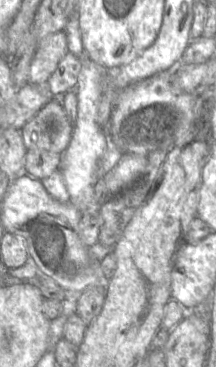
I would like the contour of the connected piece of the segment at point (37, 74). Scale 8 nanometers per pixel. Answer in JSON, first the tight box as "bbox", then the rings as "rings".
{"bbox":[27,30,68,84],"rings":[[[64,30],[40,40],[30,65],[27,84],[45,84],[68,51]]]}

